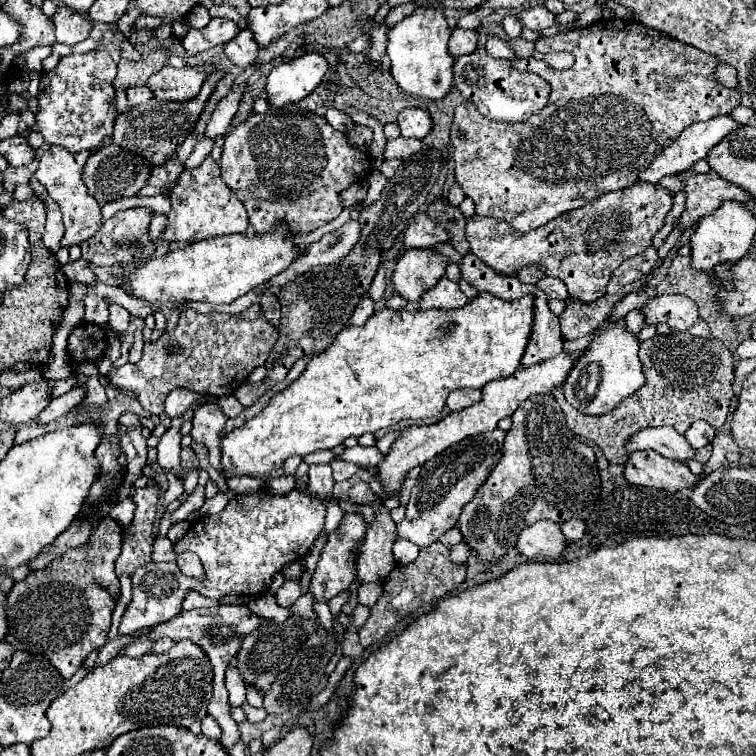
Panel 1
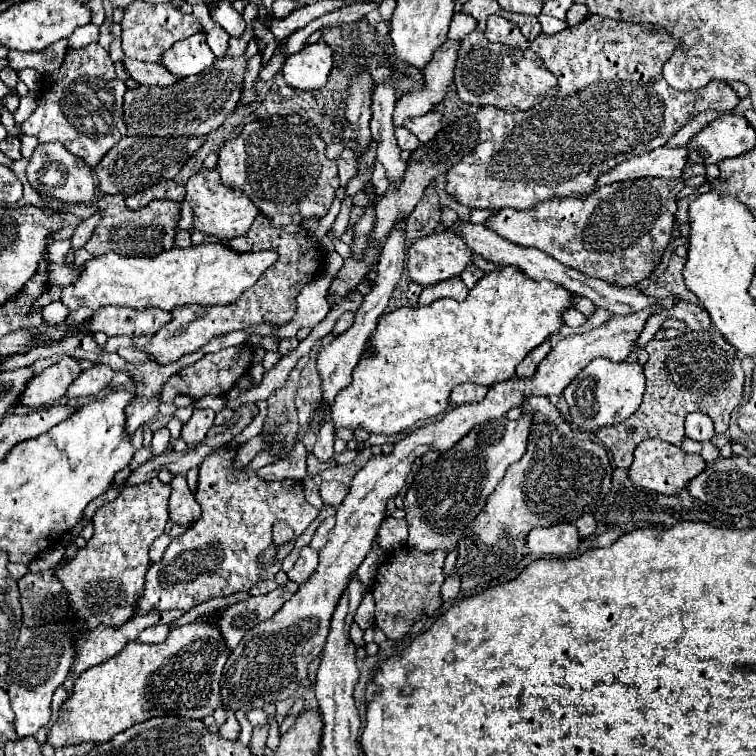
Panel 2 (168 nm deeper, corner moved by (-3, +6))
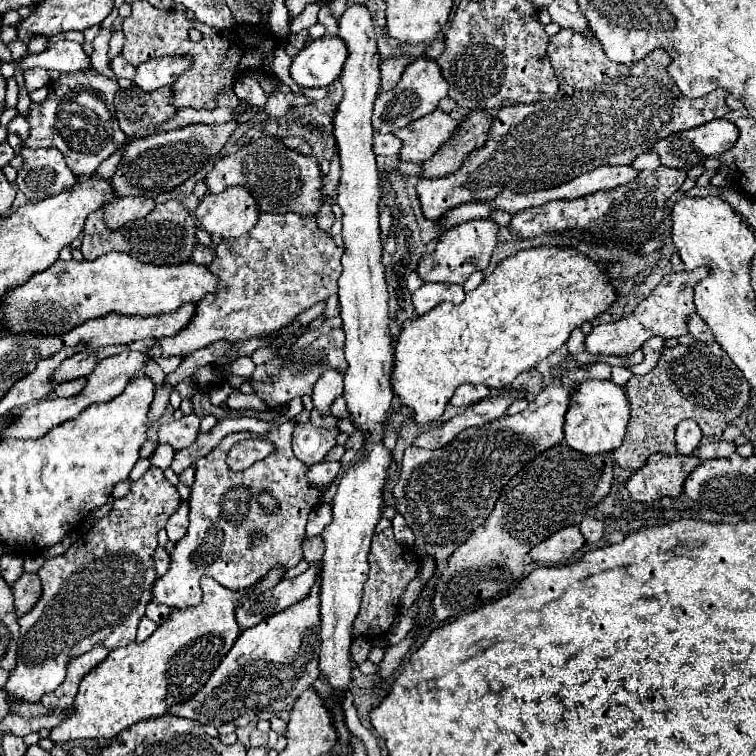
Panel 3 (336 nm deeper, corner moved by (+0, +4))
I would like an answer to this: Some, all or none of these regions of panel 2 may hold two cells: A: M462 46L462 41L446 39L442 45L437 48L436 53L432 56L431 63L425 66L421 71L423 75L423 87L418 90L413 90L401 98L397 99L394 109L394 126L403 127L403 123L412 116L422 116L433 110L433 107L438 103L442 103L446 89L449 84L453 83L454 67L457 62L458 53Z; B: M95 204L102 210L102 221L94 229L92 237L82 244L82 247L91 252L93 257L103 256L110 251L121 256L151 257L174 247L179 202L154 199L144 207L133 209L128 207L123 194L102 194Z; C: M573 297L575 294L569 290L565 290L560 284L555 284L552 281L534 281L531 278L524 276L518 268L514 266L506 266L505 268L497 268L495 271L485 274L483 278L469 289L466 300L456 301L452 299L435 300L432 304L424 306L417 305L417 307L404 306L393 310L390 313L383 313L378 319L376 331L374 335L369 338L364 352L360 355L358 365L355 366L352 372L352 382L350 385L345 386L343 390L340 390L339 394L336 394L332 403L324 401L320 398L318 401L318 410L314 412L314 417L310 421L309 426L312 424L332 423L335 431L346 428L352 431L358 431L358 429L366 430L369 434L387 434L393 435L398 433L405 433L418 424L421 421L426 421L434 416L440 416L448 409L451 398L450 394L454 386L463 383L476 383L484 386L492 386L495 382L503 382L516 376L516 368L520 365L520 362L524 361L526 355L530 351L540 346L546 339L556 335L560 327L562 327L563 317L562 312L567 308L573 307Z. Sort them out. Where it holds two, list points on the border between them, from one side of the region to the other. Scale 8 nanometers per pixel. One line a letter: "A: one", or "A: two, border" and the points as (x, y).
A: one
B: one
C: one

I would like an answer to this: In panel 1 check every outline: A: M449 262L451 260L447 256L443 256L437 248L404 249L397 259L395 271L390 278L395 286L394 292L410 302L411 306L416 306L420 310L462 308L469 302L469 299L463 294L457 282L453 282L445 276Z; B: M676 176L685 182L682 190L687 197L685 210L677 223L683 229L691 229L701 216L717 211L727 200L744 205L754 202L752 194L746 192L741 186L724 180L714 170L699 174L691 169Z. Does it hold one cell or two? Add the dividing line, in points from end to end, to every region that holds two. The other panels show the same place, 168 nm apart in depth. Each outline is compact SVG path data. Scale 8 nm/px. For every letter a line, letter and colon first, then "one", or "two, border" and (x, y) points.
A: two, border (444, 276), (420, 296), (416, 306)
B: one

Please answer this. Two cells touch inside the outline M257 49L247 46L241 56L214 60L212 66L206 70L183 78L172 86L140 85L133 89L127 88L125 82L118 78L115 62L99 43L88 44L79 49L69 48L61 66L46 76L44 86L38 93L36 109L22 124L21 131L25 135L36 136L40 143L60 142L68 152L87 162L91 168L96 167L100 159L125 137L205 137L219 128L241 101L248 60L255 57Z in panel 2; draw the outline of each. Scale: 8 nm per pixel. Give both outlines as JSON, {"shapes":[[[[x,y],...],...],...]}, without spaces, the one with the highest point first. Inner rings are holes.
{"shapes":[[[[99,43],[79,49],[69,48],[61,66],[46,76],[38,93],[36,109],[21,126],[23,134],[36,136],[40,143],[58,141],[88,166],[96,167],[120,139],[127,137],[123,120],[127,87],[118,78],[114,63]]],[[[247,46],[241,56],[214,60],[206,70],[172,86],[127,88],[123,103],[127,137],[201,138],[219,128],[241,101],[248,60],[255,57],[257,49]]]]}

